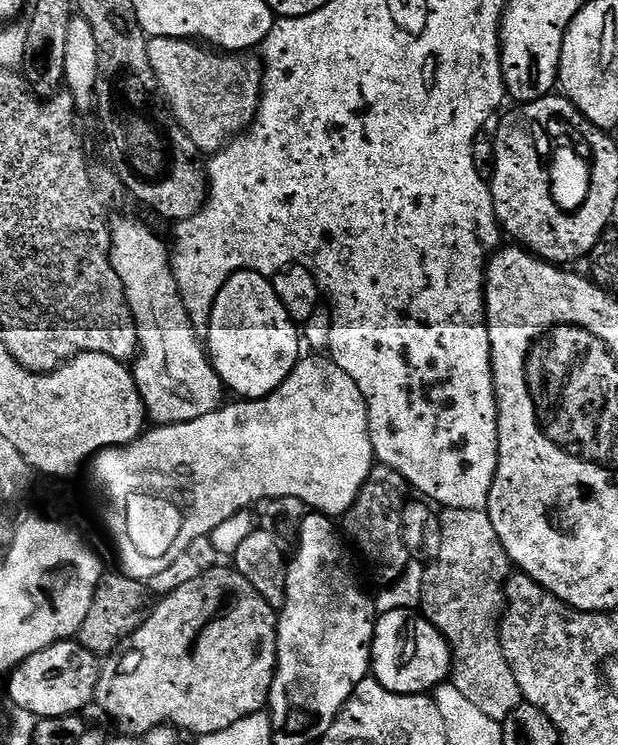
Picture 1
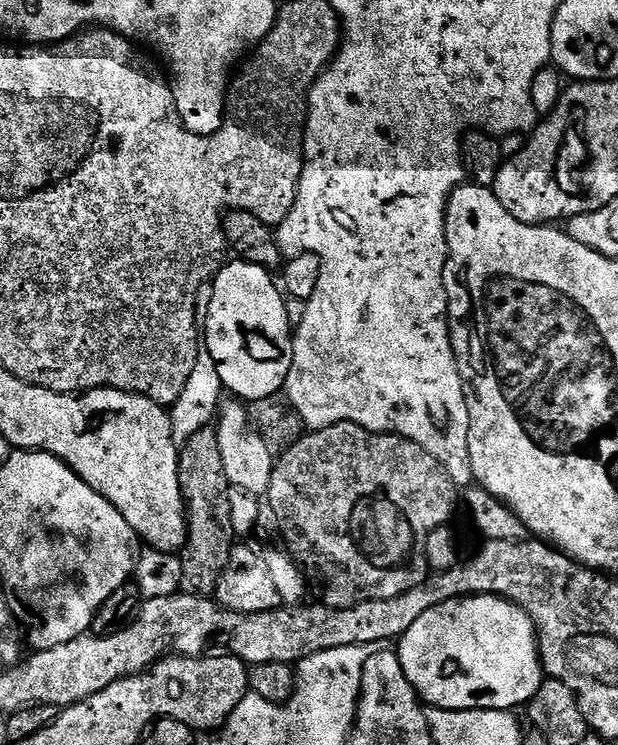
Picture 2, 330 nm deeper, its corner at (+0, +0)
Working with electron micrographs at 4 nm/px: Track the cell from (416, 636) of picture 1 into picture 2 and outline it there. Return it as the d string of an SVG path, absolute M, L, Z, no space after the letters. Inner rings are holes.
M470 596L460 597L450 602L439 603L438 606L426 610L425 614L414 622L404 636L401 636L396 648L399 661L402 662L403 673L407 680L414 686L418 697L429 707L436 706L441 711L462 712L470 709L511 711L516 706L523 707L532 700L534 694L538 692L544 681L543 664L540 660L540 649L538 643L538 633L533 620L529 618L524 610L516 604L502 599L500 596Z

